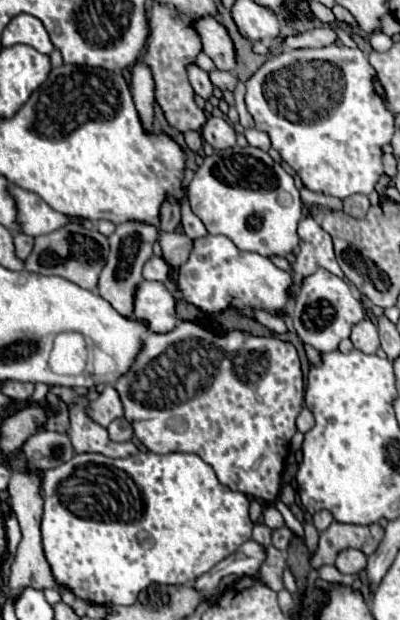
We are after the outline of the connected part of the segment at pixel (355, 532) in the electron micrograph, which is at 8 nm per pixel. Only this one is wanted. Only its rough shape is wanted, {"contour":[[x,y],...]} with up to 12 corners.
{"contour":[[332,522],[320,532],[312,566],[334,564],[344,548],[370,556],[384,536],[380,524]]}

